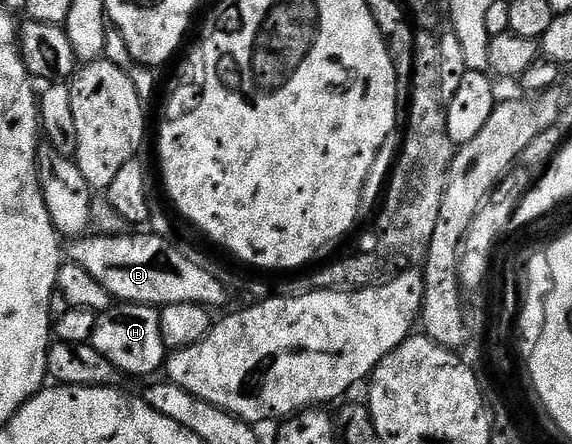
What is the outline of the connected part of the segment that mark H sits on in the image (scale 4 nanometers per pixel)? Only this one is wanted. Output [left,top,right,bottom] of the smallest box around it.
[90,303,168,375]

